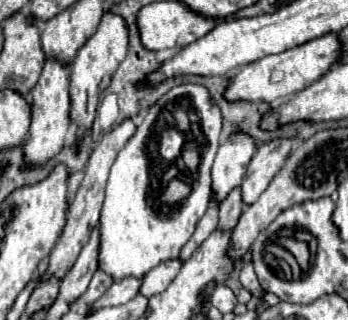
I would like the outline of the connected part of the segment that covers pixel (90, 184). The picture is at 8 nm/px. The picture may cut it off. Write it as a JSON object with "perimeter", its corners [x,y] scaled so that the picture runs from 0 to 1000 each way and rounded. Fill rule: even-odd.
{"perimeter":[[[371,369],[371,375],[353,375],[342,394],[330,394],[319,413],[307,413],[290,444],[284,444],[284,463],[267,469],[267,481],[256,488],[256,513],[250,513],[250,531],[244,531],[244,556],[216,606],[216,625],[198,650],[198,669],[193,669],[193,700],[181,713],[181,731],[158,769],[158,781],[147,788],[141,800],[141,838],[129,850],[124,869],[141,869],[141,863],[164,863],[164,869],[181,869],[198,838],[216,825],[233,775],[250,763],[256,750],[256,731],[261,719],[284,700],[284,669],[290,669],[290,638],[302,625],[302,575],[307,575],[307,556],[313,556],[313,525],[319,513],[330,506],[330,488],[336,475],[371,444],[371,431],[382,425],[382,413],[394,406],[388,394],[388,375]]]}

